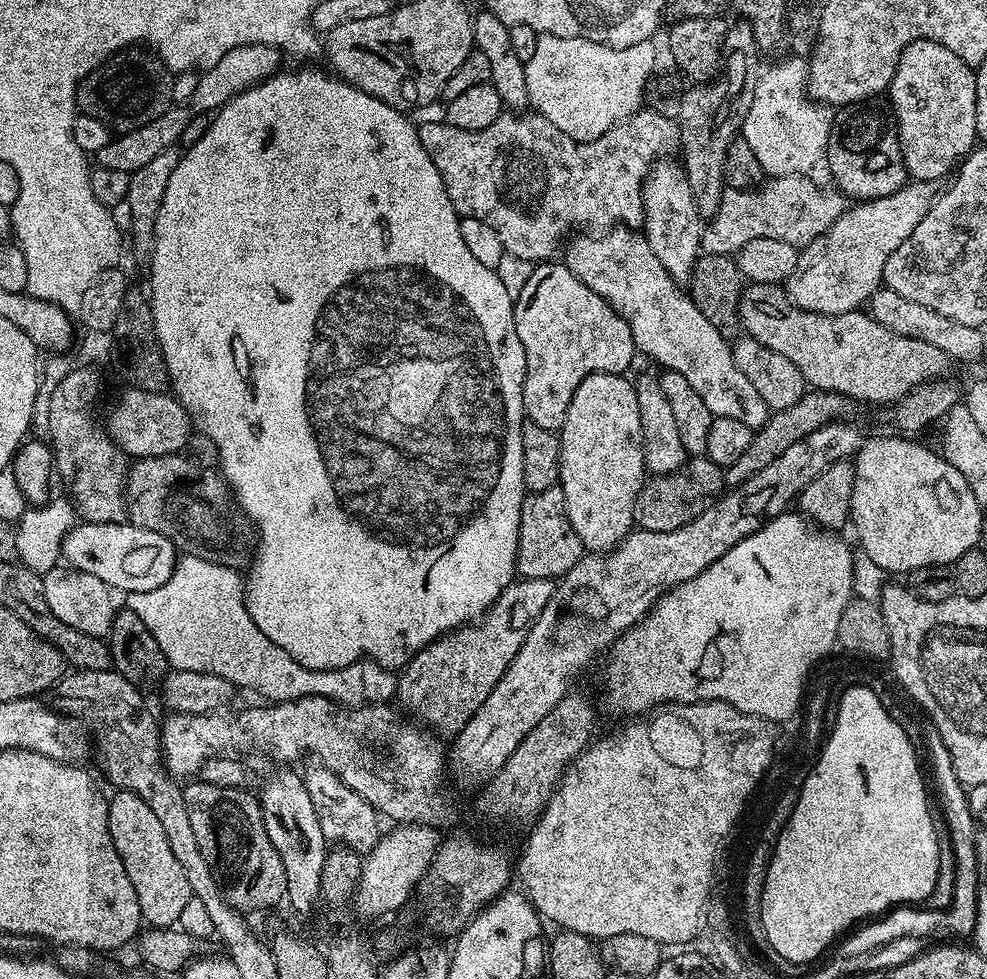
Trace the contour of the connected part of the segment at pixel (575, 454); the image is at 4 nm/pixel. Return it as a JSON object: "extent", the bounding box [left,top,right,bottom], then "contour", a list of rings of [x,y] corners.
{"extent":[558,372,646,554],"contour":[[[618,372],[590,374],[574,390],[574,398],[566,410],[564,425],[558,429],[560,442],[560,479],[558,486],[566,498],[566,514],[574,534],[582,542],[585,553],[612,554],[632,533],[636,524],[636,500],[646,483],[640,411],[635,383]]]}

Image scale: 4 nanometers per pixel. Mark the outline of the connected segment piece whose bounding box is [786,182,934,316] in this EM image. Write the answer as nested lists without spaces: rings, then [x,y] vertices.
[[[909,182],[886,198],[853,203],[826,229],[823,236],[803,245],[794,274],[786,281],[788,299],[798,308],[820,312],[824,316],[855,312],[867,305],[881,287],[884,267],[890,254],[894,254],[894,250],[898,250],[898,246],[902,246],[902,242],[906,242],[906,238],[914,234],[914,226],[918,226],[918,222],[926,218],[926,210],[930,210],[934,199],[932,188],[933,185],[928,182]]]

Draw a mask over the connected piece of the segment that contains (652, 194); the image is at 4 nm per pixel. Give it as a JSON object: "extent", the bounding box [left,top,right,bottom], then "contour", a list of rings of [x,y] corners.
{"extent":[641,165,700,286],"contour":[[[676,165],[660,172],[656,171],[649,173],[641,192],[642,225],[644,224],[642,234],[676,284],[686,286],[689,285],[700,254],[700,208],[683,167]]]}

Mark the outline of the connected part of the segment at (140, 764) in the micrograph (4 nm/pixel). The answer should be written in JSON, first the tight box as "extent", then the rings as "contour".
{"extent":[53,668,204,870],"contour":[[[113,668],[77,669],[57,681],[53,691],[54,706],[59,713],[68,714],[91,726],[107,778],[117,789],[138,793],[148,802],[162,824],[175,857],[184,868],[192,870],[195,864],[204,864],[204,855],[202,850],[198,850],[194,826],[190,826],[183,787],[168,772],[163,762],[159,719],[156,720],[141,692],[139,685],[130,682]]]}

